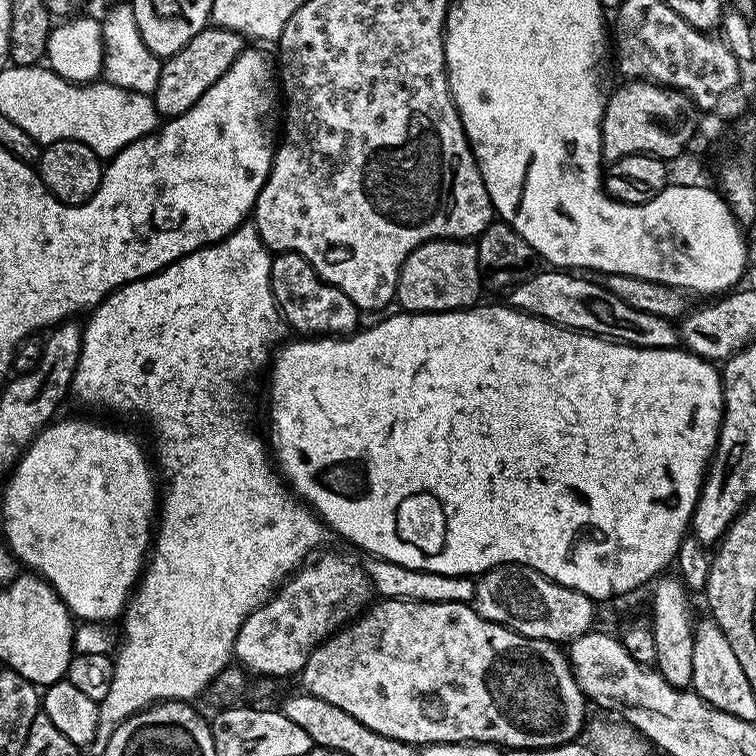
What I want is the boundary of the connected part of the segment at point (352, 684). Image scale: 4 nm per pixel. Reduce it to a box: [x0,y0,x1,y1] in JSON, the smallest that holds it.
[298,598,589,750]

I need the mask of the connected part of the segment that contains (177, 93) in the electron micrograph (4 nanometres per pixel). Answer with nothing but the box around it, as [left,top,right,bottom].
[151,26,245,118]

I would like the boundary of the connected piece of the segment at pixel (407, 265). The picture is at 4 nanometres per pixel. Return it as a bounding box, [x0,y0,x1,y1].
[396,240,482,312]

